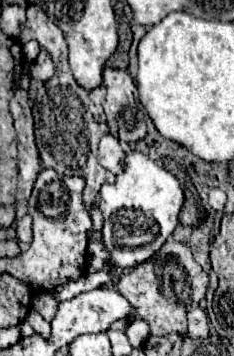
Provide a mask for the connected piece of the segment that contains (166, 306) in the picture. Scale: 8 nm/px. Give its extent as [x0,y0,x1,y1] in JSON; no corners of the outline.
[117,238,209,336]

